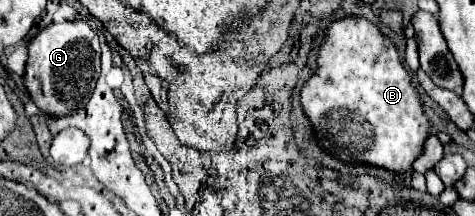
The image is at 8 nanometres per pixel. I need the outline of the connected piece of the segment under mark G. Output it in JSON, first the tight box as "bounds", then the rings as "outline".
{"bounds":[24,21,100,117],"outline":[[[64,21],[44,27],[28,45],[28,61],[24,83],[38,105],[50,117],[74,115],[94,93],[94,81],[100,73],[100,45],[96,31],[84,21]]]}

